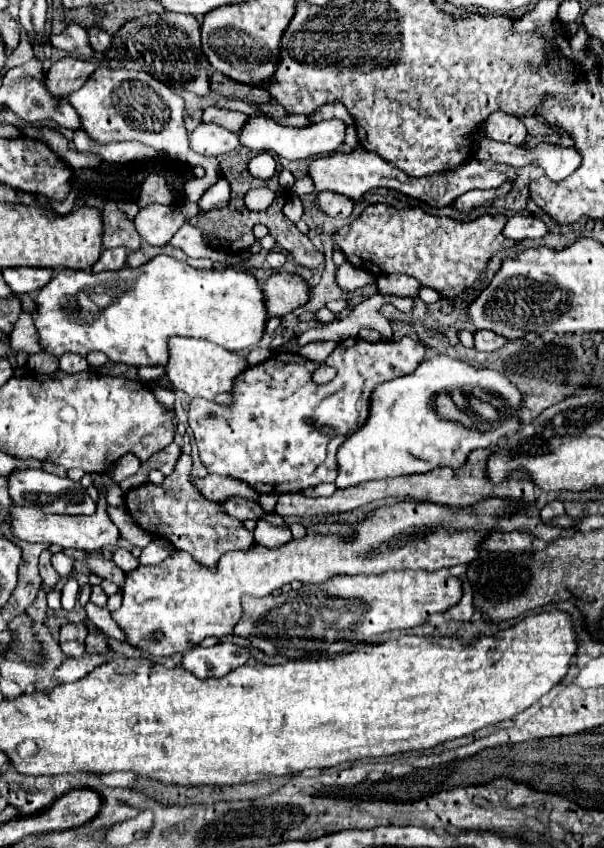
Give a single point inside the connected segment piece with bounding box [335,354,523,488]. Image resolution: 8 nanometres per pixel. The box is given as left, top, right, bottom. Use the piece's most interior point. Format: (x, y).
(405, 435)

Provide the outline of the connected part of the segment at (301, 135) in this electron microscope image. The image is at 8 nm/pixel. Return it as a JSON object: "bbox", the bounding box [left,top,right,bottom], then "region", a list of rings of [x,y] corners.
{"bbox":[239,116,345,160],"region":[[[251,116],[247,126],[239,132],[239,140],[243,146],[257,150],[257,152],[271,152],[287,160],[309,160],[309,158],[323,158],[337,154],[345,144],[345,122],[341,120],[325,120],[319,124],[311,124],[305,128],[285,128],[275,124],[263,116]]]}

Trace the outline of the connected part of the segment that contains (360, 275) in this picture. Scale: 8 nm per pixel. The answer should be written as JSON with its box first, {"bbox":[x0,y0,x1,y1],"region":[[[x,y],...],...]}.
{"bbox":[337,260,375,292],"region":[[[345,260],[345,262],[339,266],[339,270],[337,270],[337,282],[339,282],[339,286],[345,288],[347,292],[353,292],[353,290],[357,290],[357,288],[363,288],[363,286],[375,282],[375,276],[367,274],[365,270],[359,270],[359,268],[351,266],[351,262]]]}

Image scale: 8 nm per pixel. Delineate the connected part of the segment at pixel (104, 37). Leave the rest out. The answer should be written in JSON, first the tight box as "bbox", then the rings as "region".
{"bbox":[87,28,111,52],"region":[[[89,28],[87,34],[89,34],[89,42],[91,42],[91,46],[93,46],[95,52],[109,52],[109,48],[111,48],[111,36],[105,30]]]}

